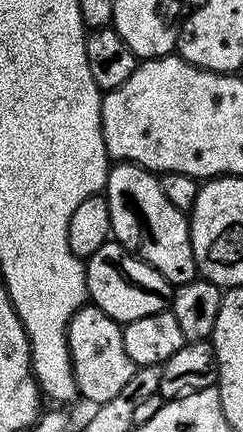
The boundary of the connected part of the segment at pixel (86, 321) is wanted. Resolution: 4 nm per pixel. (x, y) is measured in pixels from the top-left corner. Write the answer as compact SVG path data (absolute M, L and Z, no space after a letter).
M84 304L67 326L67 346L71 349L71 367L75 372L75 389L91 401L91 404L108 402L129 384L129 376L137 368L125 352L123 326L114 322L105 312L90 304Z

